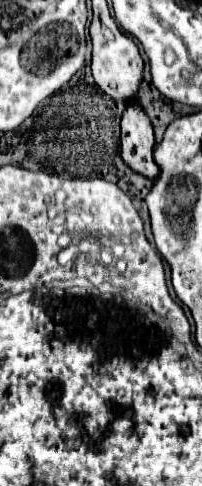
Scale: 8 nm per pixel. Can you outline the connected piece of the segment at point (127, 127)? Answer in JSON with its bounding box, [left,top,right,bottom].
[121,104,159,180]

